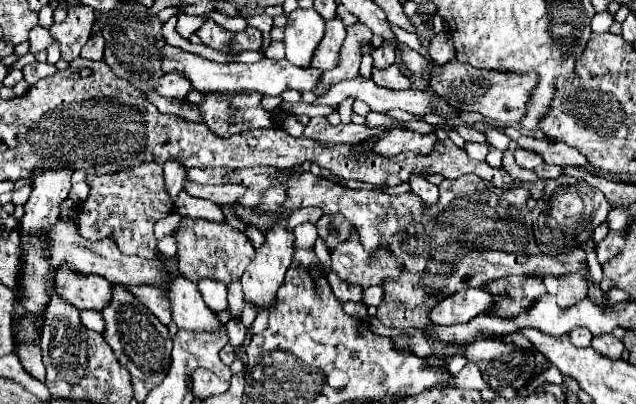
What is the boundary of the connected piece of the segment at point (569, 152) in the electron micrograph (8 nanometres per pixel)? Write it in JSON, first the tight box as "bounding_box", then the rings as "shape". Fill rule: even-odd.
{"bounding_box":[504,128,588,166],"shape":[[[506,128],[504,132],[510,140],[514,140],[520,148],[528,148],[538,152],[546,164],[554,164],[554,166],[588,166],[588,160],[584,154],[576,152],[574,148],[570,148],[568,144],[560,142],[560,140],[552,140],[552,138],[536,138],[530,134],[522,134],[518,128]]]}

